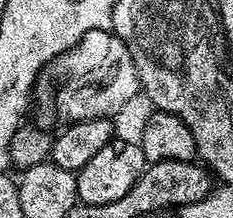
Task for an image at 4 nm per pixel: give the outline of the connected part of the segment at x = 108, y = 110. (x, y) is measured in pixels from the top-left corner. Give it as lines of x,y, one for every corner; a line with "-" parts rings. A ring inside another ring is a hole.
113,29
88,32
71,50
62,55
60,65
62,65
62,74
66,79
63,80
62,91
58,94
58,114
66,118
62,120
67,123
93,118
113,119
114,114
120,112
121,106
128,100
132,100
132,96
140,93
142,88
140,76
136,72
136,64
124,40
120,40

